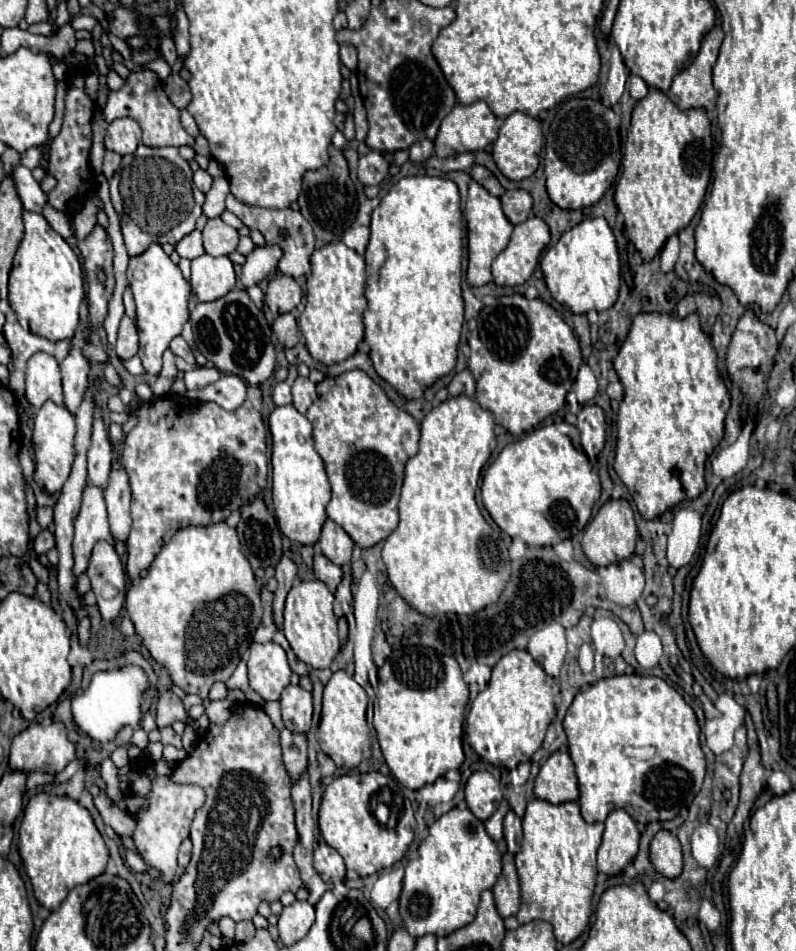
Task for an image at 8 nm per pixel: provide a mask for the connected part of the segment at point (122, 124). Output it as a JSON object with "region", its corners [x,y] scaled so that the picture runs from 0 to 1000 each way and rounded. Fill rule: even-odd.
{"region":[[[147,124],[134,132],[132,156],[142,158],[152,164],[167,162],[177,149],[177,135],[165,124]]]}

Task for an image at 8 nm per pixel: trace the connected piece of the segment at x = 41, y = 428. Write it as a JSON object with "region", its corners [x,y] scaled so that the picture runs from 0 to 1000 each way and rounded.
{"region":[[[57,423],[52,431],[44,435],[41,446],[41,465],[44,465],[44,496],[41,505],[52,511],[59,519],[74,519],[84,498],[89,494],[89,486],[94,482],[92,473],[92,458],[94,458],[94,440],[87,435],[82,427],[69,427],[67,423]]]}

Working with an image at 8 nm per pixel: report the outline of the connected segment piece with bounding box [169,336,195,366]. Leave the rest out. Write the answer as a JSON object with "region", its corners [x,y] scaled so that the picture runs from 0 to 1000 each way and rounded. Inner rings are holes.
{"region":[[[222,353],[222,355],[217,355],[215,358],[215,370],[220,372],[220,374],[225,374],[225,376],[230,376],[235,383],[245,383],[245,374],[242,374],[242,370],[240,370],[240,366],[237,366],[237,362],[230,358],[230,353]]]}

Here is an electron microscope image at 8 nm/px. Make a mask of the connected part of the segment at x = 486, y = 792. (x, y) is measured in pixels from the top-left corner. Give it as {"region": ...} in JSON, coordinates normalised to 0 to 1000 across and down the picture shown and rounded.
{"region":[[[597,812],[584,826],[584,843],[589,852],[602,860],[612,862],[619,858],[624,848],[629,845],[629,829],[627,822],[614,812]]]}

